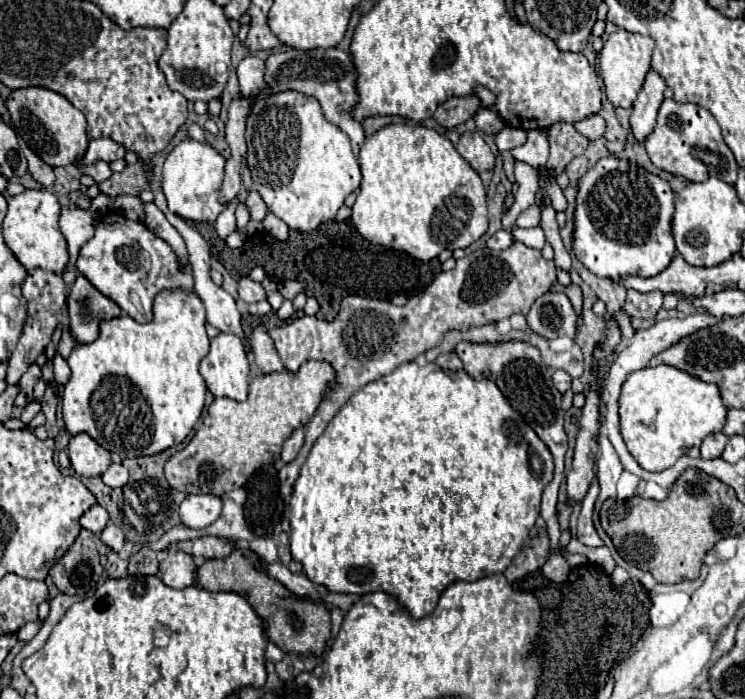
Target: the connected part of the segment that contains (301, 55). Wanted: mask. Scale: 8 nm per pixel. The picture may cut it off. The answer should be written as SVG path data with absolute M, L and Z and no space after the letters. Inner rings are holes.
M288 48L284 52L272 52L264 64L266 64L264 82L270 94L298 90L300 94L314 96L320 102L324 118L350 136L352 152L358 156L360 146L364 144L364 130L362 130L362 124L356 122L348 114L348 110L358 102L358 94L356 94L356 70L354 70L350 56L346 56L344 50L340 48L320 50L318 48L318 50L302 52L302 50Z

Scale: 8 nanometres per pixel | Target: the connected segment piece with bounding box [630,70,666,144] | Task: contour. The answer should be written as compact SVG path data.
M650 70L630 116L632 136L638 144L644 144L644 140L652 134L656 126L656 114L664 100L664 88L666 82L654 70Z

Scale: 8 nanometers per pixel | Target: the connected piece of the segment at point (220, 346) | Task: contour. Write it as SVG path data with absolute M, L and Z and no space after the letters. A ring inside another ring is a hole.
M218 334L212 338L210 352L200 362L200 374L214 396L246 400L250 368L242 340L234 334Z

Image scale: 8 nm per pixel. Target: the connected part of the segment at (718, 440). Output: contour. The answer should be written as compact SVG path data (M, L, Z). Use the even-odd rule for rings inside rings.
M718 432L718 434L710 434L704 438L702 446L700 446L700 452L702 452L702 458L704 460L714 460L714 458L720 458L722 456L722 450L728 442L728 436Z

